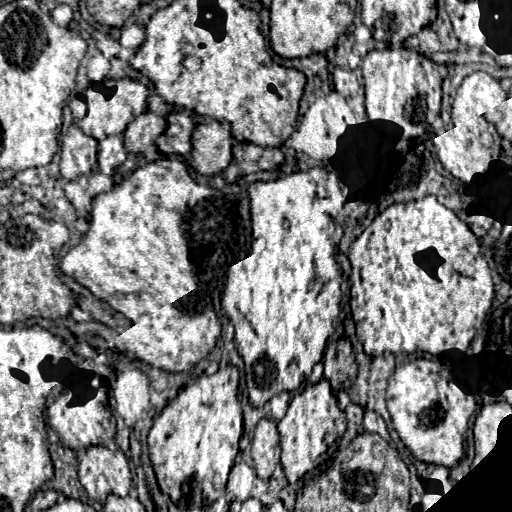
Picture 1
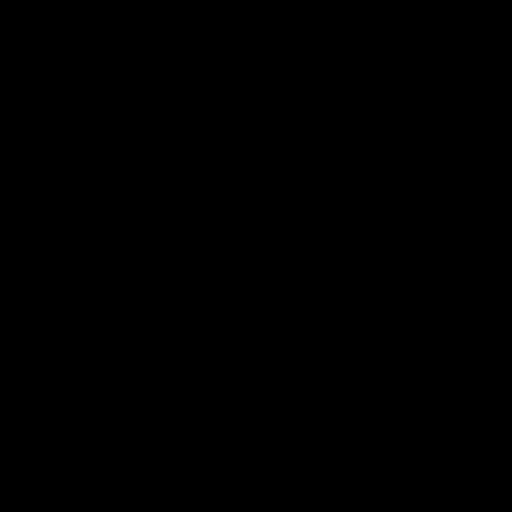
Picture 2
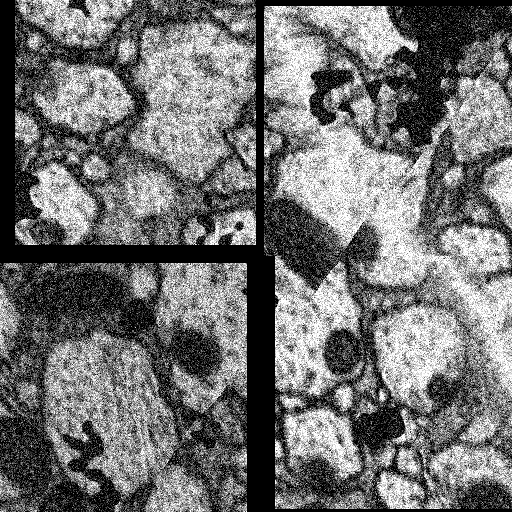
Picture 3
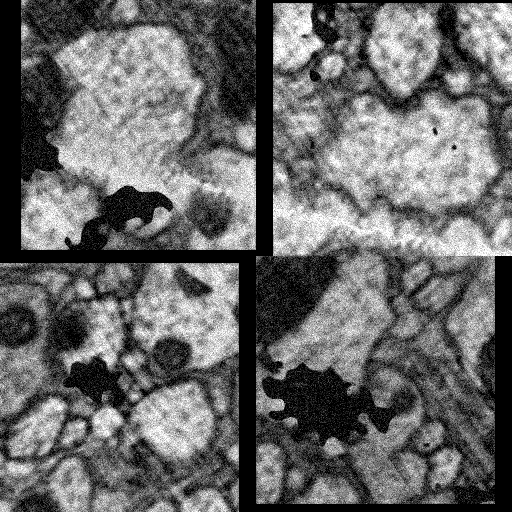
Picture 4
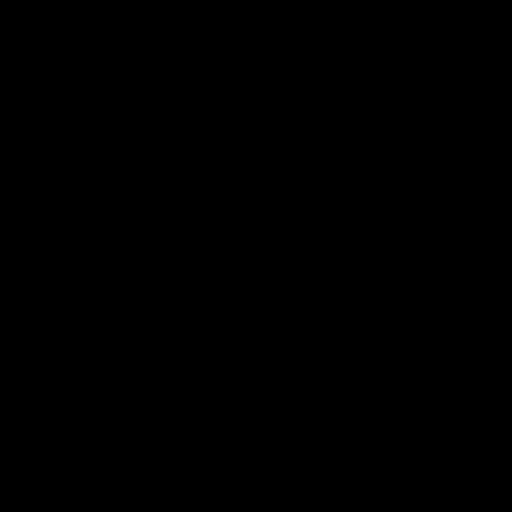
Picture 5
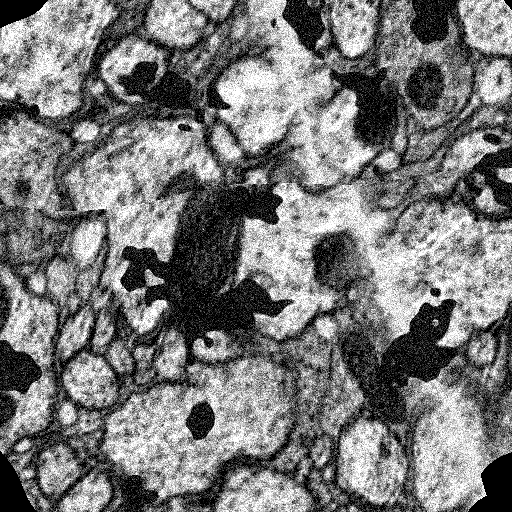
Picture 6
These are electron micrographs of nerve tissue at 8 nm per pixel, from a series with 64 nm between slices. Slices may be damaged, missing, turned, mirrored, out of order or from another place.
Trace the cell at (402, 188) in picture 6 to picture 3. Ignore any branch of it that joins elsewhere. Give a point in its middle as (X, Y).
(229, 418)

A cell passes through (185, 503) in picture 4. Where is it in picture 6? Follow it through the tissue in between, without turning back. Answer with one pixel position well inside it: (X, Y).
(172, 21)

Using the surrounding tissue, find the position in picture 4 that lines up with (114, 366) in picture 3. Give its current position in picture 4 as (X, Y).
(168, 102)

